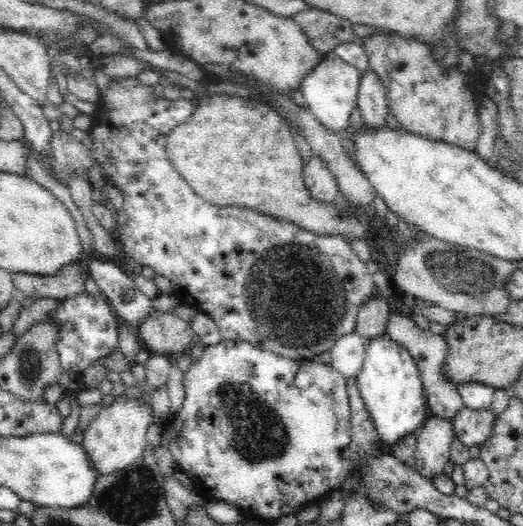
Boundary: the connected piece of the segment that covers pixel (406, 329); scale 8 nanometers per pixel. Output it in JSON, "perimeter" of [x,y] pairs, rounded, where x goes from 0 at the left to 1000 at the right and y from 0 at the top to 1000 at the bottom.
{"perimeter":[[[753,586],[742,597],[738,633],[753,648],[765,652],[782,675],[795,684],[803,721],[809,728],[813,757],[824,789],[837,789],[849,797],[864,798],[885,778],[887,764],[880,755],[876,730],[853,711],[853,679],[859,675],[862,656],[841,635],[830,635],[822,625],[799,620],[784,599],[765,595]]]}

